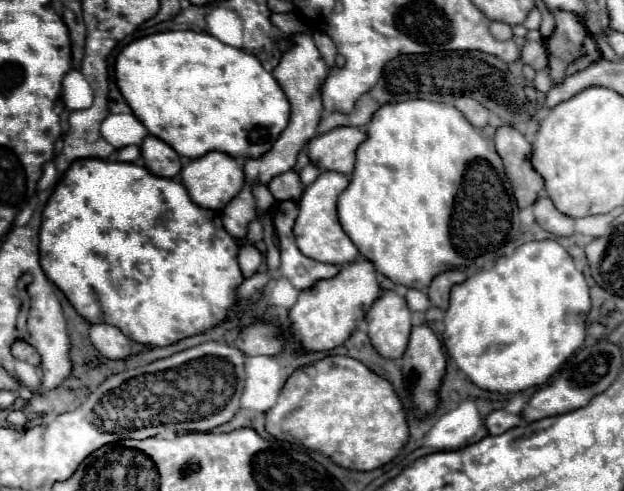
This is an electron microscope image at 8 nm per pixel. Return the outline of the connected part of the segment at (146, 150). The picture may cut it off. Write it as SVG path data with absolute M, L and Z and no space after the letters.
M147 135L141 143L141 157L143 165L157 177L173 179L181 171L179 155L167 143L153 135Z

